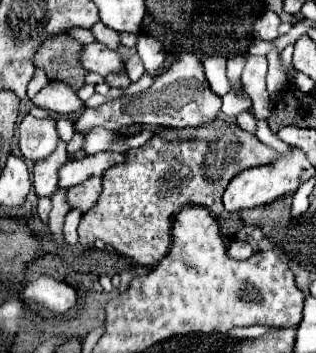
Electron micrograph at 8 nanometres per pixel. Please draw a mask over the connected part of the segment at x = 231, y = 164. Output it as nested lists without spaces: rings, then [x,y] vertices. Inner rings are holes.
[[[215,119],[197,129],[163,129],[143,147],[127,151],[127,157],[129,165],[117,165],[105,173],[99,203],[81,217],[79,243],[93,247],[95,239],[101,239],[139,265],[155,265],[169,251],[173,225],[169,221],[181,207],[201,205],[221,215],[221,195],[229,181],[241,169],[275,163],[281,155],[237,125]]]

